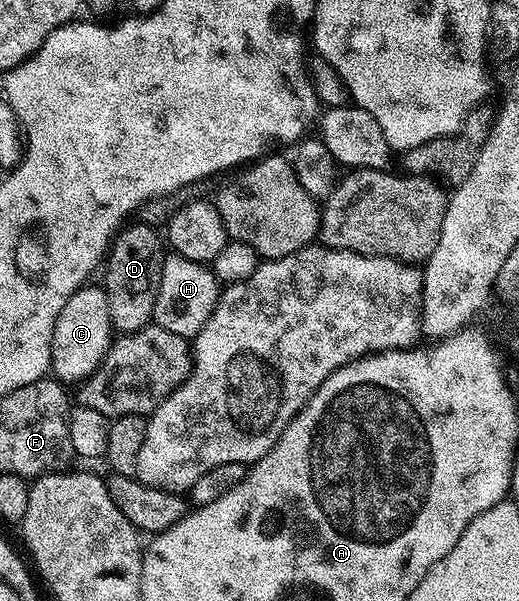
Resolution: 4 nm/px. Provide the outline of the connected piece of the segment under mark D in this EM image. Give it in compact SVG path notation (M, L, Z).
M124 224L114 235L105 258L103 281L101 280L101 288L109 303L111 328L119 335L152 324L165 256L165 241L160 230L158 233L151 225L129 224Z

